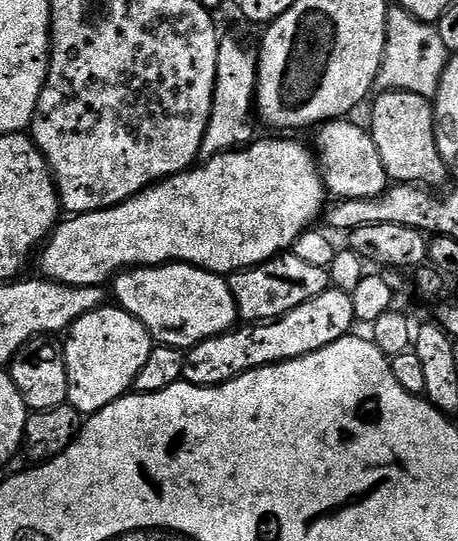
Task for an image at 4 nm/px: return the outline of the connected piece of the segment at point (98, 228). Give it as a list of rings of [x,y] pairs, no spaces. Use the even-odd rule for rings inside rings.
[[[257,138],[246,148],[223,152],[177,176],[152,185],[145,192],[106,210],[81,212],[57,223],[43,245],[40,268],[45,277],[71,288],[98,288],[117,274],[141,266],[193,264],[207,272],[231,274],[257,268],[287,253],[303,232],[309,231],[326,208],[322,169],[313,149],[296,140]]]

